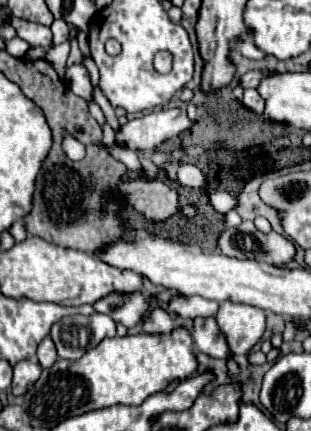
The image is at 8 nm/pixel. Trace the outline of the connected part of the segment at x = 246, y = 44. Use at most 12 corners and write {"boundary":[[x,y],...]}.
{"boundary":[[251,38],[237,44],[245,58],[261,60],[265,52],[259,50]]}

